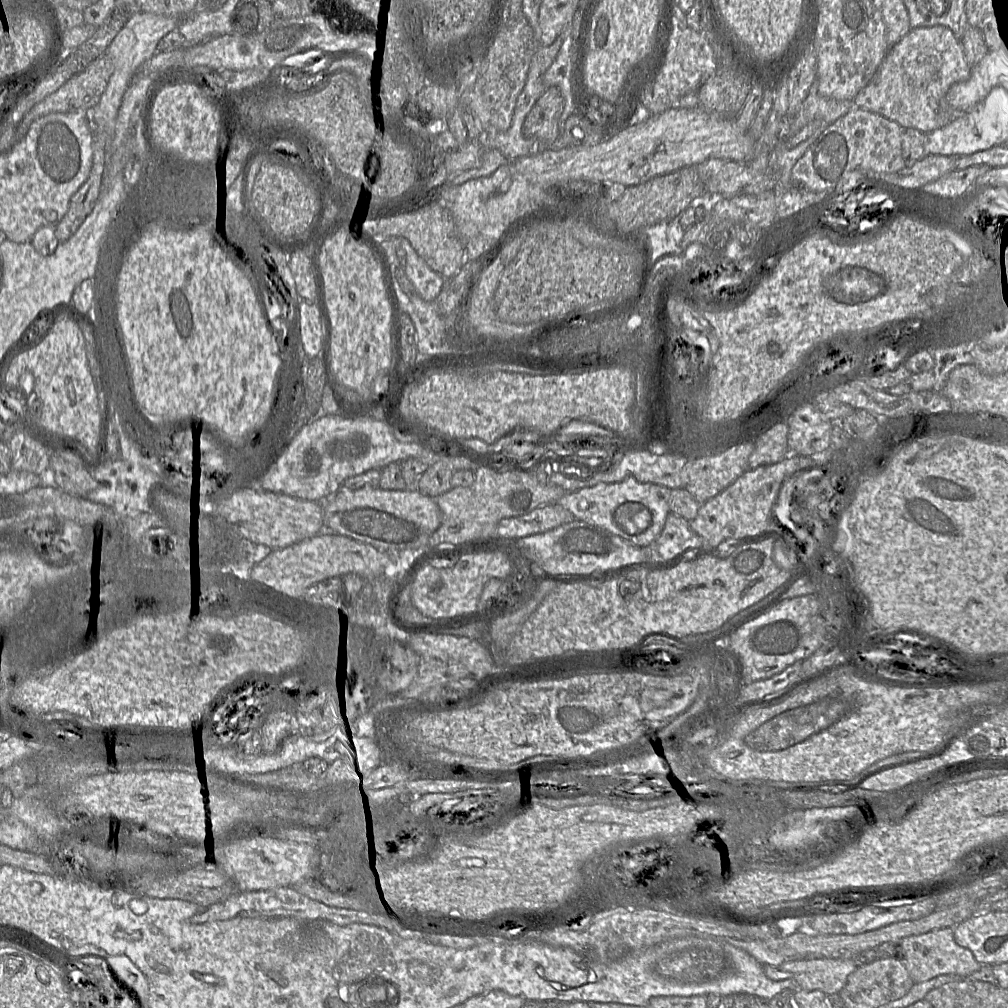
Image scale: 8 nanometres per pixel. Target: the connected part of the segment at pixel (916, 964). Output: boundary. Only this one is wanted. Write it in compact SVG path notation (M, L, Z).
M954 927L941 928L928 933L904 937L900 941L903 951L903 964L906 966L914 983L928 981L944 974L971 976L982 966L967 948L960 946L954 938Z

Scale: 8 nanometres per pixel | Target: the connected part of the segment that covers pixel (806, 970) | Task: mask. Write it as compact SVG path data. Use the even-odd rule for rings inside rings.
M805 959L764 966L764 972L771 980L792 979L799 989L820 990L831 995L840 993L848 976L856 968L853 959Z

